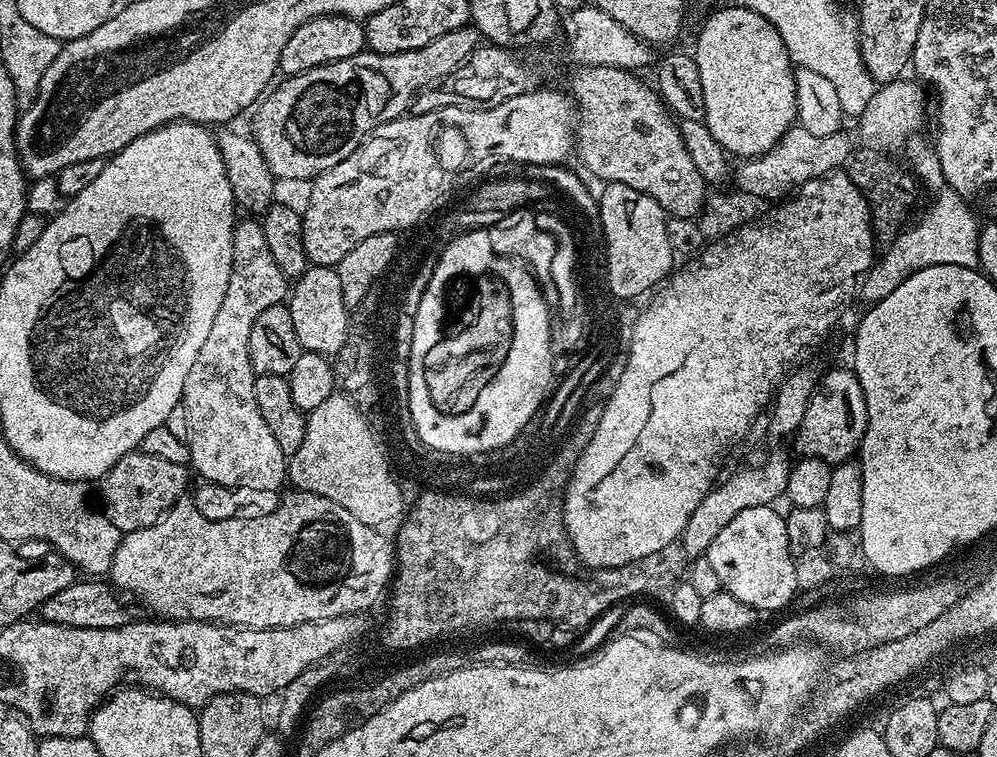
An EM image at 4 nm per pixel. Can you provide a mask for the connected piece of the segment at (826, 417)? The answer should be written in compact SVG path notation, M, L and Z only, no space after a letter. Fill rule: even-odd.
M842 372L833 373L821 384L820 392L807 411L803 432L800 432L800 456L825 460L829 465L841 464L857 455L866 430L864 408L860 401L860 391L852 376Z

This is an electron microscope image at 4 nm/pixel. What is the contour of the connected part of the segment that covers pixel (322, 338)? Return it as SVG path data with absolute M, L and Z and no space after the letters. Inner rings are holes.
M308 266L291 285L286 303L303 351L332 358L342 350L348 336L349 321L346 302L342 298L342 278L338 278L335 267Z

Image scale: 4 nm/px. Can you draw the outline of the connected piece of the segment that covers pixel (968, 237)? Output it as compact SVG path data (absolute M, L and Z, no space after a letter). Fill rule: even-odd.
M943 190L936 196L936 201L928 208L928 213L911 226L905 227L904 231L897 235L893 244L887 245L884 257L879 257L878 263L865 273L862 292L860 295L866 302L877 304L886 295L892 294L906 278L912 276L918 270L929 268L930 266L966 266L972 270L980 263L978 246L980 245L981 221L976 221L976 216L967 208L965 201L951 190Z

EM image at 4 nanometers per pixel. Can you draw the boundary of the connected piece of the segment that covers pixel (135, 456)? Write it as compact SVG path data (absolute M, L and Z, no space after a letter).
M139 450L128 452L99 481L100 504L104 517L122 534L154 526L166 515L177 500L185 495L189 469L183 464L165 462Z

